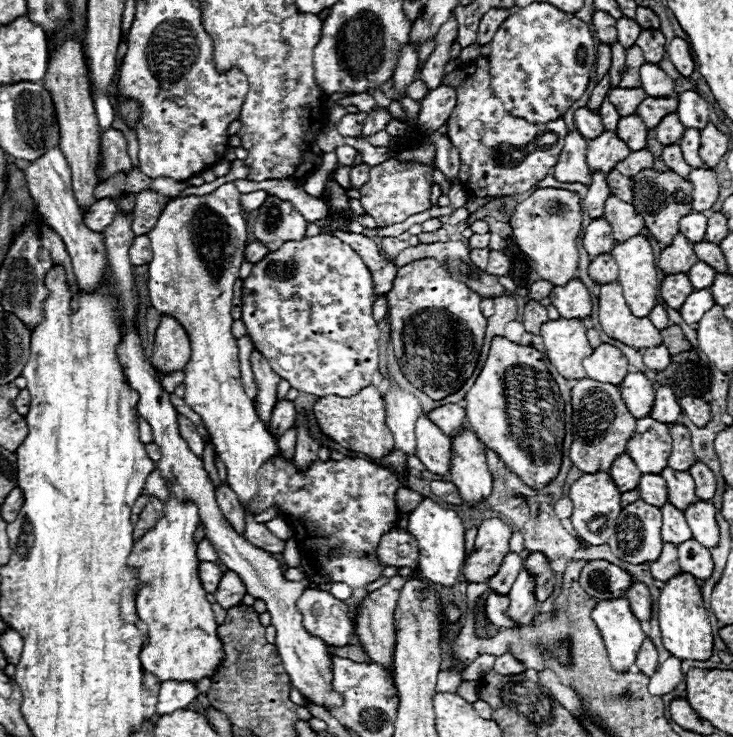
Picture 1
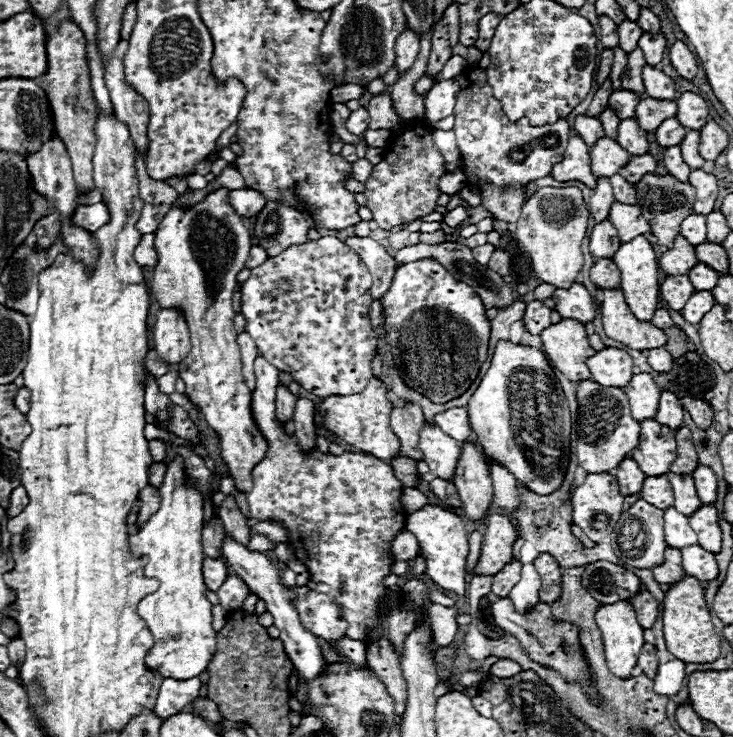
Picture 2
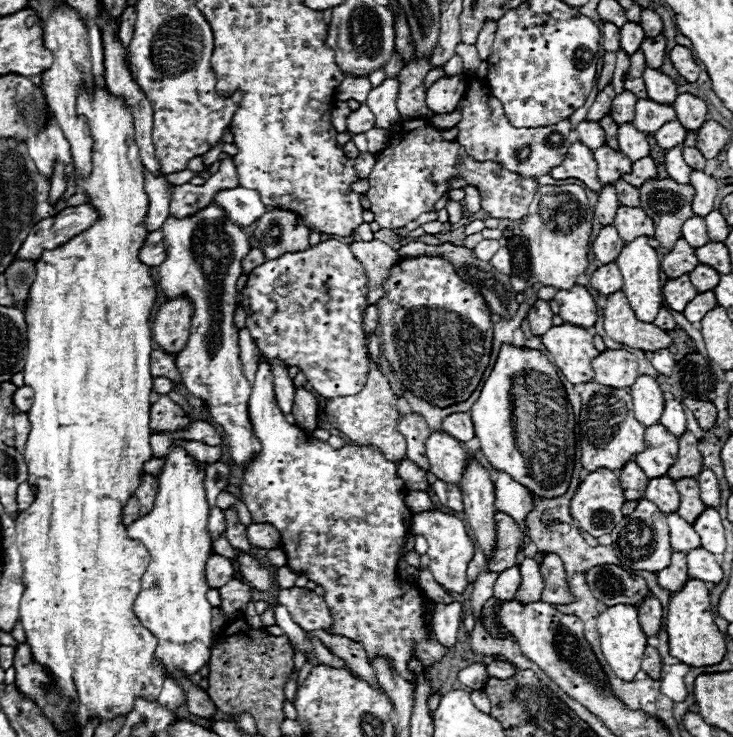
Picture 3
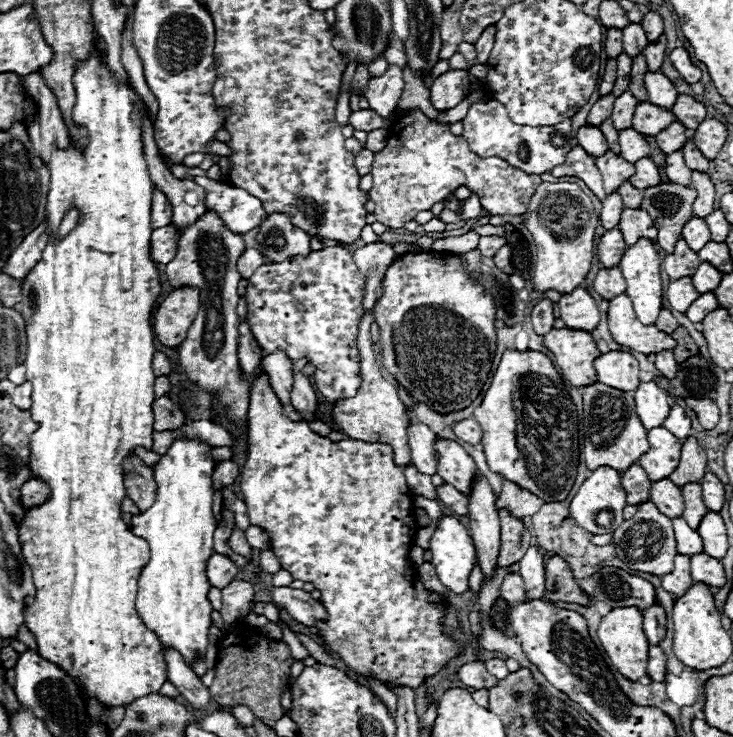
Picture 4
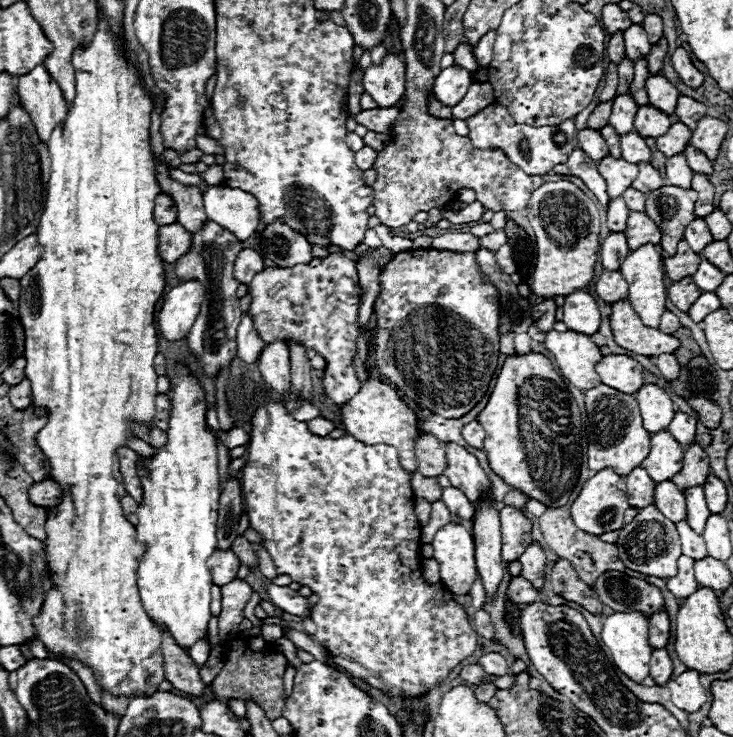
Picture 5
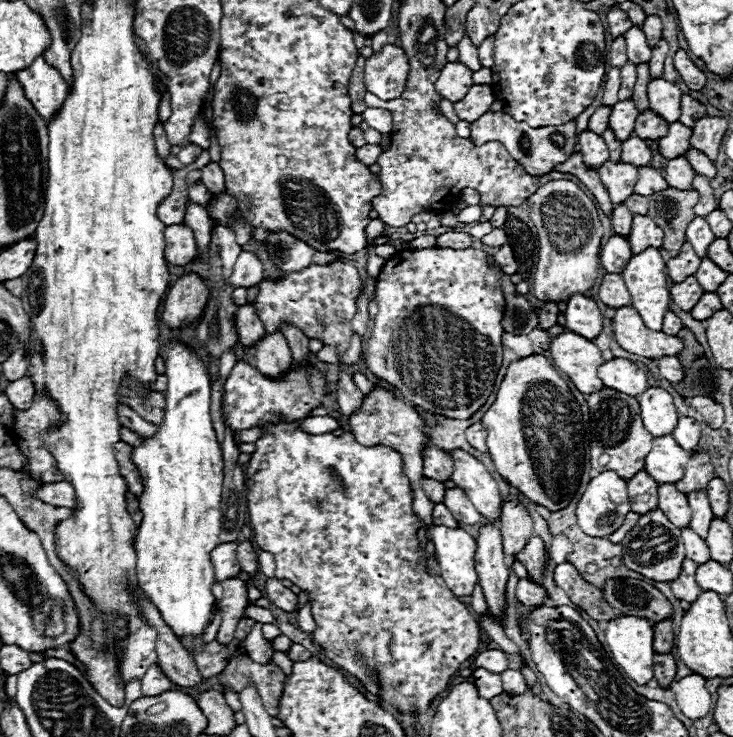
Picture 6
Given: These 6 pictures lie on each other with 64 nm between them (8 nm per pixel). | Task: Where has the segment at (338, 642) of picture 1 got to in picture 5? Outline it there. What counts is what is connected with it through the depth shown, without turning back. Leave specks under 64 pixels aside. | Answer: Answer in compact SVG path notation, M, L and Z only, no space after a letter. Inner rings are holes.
M270 584L270 586L268 586L268 594L270 594L270 602L272 602L276 608L280 608L280 610L292 614L292 616L304 618L304 616L310 616L310 614L312 614L312 608L310 608L310 604L308 604L308 598L300 596L296 590L292 590L292 588L288 588L288 586Z

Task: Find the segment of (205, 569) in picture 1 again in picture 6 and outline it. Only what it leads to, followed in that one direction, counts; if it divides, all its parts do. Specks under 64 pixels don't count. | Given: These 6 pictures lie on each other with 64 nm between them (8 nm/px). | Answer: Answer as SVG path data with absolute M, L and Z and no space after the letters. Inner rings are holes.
M236 542L220 544L218 548L214 548L210 560L212 560L212 566L214 566L216 582L230 580L232 576L238 576L238 572L240 572L238 560L236 560Z

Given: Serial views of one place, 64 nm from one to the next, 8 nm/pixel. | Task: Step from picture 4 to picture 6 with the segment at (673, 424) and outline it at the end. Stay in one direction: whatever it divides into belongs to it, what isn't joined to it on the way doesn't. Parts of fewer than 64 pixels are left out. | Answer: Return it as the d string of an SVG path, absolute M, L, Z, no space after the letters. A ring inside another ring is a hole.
M680 416L676 428L672 430L674 440L686 450L686 452L694 452L698 450L698 440L700 440L700 424L694 418L688 416Z

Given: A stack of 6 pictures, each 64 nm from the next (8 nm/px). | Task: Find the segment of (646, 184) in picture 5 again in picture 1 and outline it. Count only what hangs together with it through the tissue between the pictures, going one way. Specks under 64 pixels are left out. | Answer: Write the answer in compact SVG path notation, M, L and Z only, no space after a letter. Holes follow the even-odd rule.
M638 150L638 152L630 152L620 164L616 164L616 170L622 172L624 176L634 176L644 168L652 168L654 158L648 150Z

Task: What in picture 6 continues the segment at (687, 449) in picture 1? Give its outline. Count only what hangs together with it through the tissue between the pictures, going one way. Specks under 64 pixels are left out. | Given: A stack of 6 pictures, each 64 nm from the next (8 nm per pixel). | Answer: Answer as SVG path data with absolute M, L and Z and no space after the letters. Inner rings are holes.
M696 450L690 454L686 472L676 482L676 488L680 488L680 492L684 494L694 492L694 490L704 490L712 478L714 478L714 468L710 464L710 456L702 450Z

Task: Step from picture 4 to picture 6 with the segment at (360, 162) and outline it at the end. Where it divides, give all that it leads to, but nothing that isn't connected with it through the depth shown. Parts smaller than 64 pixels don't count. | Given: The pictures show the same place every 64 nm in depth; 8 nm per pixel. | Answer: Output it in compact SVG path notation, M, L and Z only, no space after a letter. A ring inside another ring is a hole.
M366 144L366 146L362 146L362 148L356 150L356 158L362 164L368 164L368 166L376 164L376 160L378 160L380 154L382 154L382 148L380 146L374 146L374 144Z

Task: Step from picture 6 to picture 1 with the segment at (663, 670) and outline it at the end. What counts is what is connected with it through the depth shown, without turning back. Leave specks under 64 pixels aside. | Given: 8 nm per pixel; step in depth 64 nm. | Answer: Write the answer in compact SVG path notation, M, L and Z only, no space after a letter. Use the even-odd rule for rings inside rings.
M644 638L644 644L642 644L642 648L640 648L638 656L636 656L636 666L646 676L652 676L656 672L656 666L658 666L658 650L650 642L650 638Z

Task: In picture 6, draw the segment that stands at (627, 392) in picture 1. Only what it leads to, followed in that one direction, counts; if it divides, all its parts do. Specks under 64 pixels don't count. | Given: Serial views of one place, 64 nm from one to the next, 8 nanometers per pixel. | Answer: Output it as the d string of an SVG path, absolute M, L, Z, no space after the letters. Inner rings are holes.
M650 386L638 396L638 402L644 426L652 436L672 434L678 422L678 412L672 402L672 396L666 390Z

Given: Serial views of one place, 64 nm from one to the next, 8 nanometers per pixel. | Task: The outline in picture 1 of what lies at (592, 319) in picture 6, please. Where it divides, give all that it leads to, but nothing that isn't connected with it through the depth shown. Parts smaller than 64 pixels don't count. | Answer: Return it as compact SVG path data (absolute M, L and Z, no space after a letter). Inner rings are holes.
M570 280L566 286L554 286L548 298L562 318L584 318L592 312L592 298L580 280Z

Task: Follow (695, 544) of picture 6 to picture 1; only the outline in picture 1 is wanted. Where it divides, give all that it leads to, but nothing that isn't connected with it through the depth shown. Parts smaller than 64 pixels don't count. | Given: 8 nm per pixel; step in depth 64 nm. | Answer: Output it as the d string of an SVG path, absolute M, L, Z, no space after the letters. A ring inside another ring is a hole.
M670 502L664 504L660 508L662 512L662 540L664 542L672 542L672 544L680 544L688 538L692 538L690 526L684 518L684 512L674 508Z

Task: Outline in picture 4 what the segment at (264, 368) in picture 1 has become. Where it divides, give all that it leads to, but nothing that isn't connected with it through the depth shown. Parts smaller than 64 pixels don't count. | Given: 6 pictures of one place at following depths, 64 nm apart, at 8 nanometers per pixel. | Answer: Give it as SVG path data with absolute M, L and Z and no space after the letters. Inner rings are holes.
M260 372L252 384L250 408L248 408L248 430L250 430L248 432L250 450L248 450L246 462L240 472L240 490L242 490L242 498L248 506L250 524L262 526L270 534L270 546L272 546L274 554L282 560L282 568L288 570L294 576L294 580L312 582L314 588L322 592L322 602L324 602L330 618L328 618L328 622L318 622L316 626L320 630L320 638L322 638L324 646L328 646L330 650L340 654L340 658L346 662L346 666L350 666L354 672L358 672L362 676L372 674L380 682L394 682L394 684L402 684L402 686L410 686L410 688L422 686L426 676L436 674L450 658L454 658L466 646L466 638L460 630L456 630L452 638L442 636L440 618L446 608L446 602L442 600L442 596L432 594L422 586L422 582L418 580L418 574L408 558L408 550L412 546L418 526L416 526L416 514L414 514L414 506L412 506L412 492L406 484L402 468L396 466L392 460L392 448L386 444L370 444L370 442L360 442L360 440L350 440L350 438L340 440L340 442L330 442L328 438L314 434L306 422L292 422L284 414L284 406L276 398L266 372Z

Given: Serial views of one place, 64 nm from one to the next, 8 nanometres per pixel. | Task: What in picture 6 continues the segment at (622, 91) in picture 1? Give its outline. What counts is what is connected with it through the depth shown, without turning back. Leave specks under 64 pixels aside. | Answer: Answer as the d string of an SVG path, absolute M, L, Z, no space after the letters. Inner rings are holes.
M618 100L612 106L612 114L610 114L610 128L614 130L614 134L620 140L626 140L632 130L634 130L634 122L638 116L638 108L632 100Z

